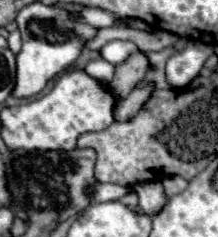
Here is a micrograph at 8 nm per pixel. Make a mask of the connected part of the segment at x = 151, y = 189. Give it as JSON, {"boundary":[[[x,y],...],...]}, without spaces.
{"boundary":[[[148,181],[134,185],[134,191],[138,195],[138,207],[136,211],[142,215],[158,215],[168,205],[168,195],[164,193],[164,187],[160,181]]]}

